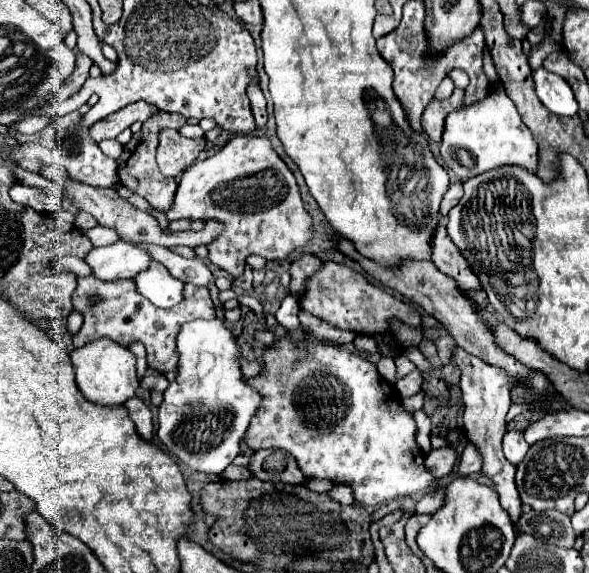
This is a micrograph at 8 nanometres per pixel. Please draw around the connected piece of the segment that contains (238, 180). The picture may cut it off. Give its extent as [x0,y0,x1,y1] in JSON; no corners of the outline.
[166,133,314,277]

